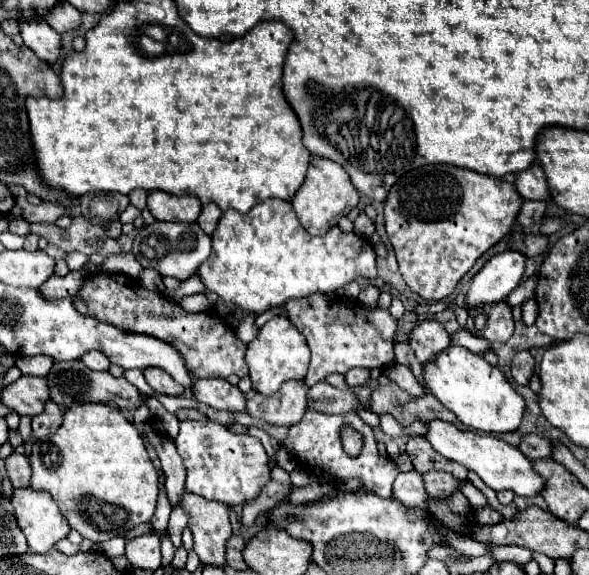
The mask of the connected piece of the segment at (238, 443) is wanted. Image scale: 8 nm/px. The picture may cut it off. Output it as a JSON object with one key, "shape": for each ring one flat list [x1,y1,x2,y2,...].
{"shape":[[215,419,183,421,175,441,187,469,185,489,189,493,235,507,255,497,255,493,259,493,259,489,269,481,269,457,261,441,251,435,237,435]]}

